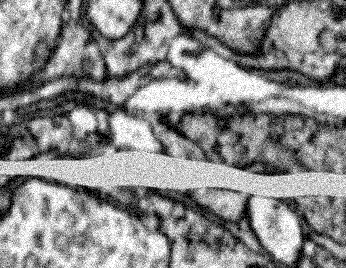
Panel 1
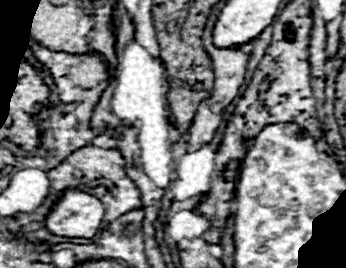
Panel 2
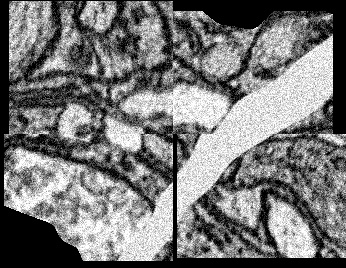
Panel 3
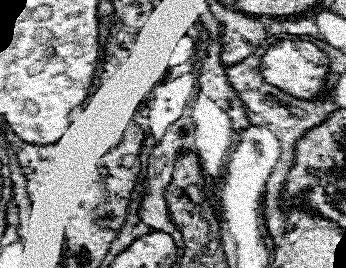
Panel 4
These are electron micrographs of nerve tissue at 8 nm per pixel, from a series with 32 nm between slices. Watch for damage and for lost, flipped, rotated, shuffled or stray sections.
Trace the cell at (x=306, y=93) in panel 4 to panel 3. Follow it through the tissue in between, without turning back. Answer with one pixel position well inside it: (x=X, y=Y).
(x=99, y=10)

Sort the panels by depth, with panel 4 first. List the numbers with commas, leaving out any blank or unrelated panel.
4, 1, 2, 3

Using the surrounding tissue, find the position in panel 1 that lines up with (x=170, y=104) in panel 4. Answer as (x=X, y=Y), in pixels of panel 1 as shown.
(x=134, y=129)

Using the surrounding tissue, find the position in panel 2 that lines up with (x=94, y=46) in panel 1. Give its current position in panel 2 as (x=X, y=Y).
(x=112, y=224)

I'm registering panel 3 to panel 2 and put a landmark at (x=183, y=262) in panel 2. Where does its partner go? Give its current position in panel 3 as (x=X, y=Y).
(x=38, y=104)

